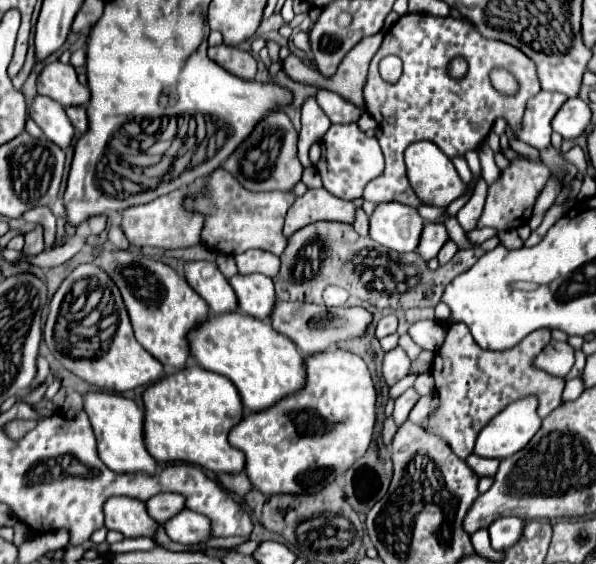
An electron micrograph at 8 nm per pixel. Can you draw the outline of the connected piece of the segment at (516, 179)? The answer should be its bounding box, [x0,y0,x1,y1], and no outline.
[477,156,553,232]

